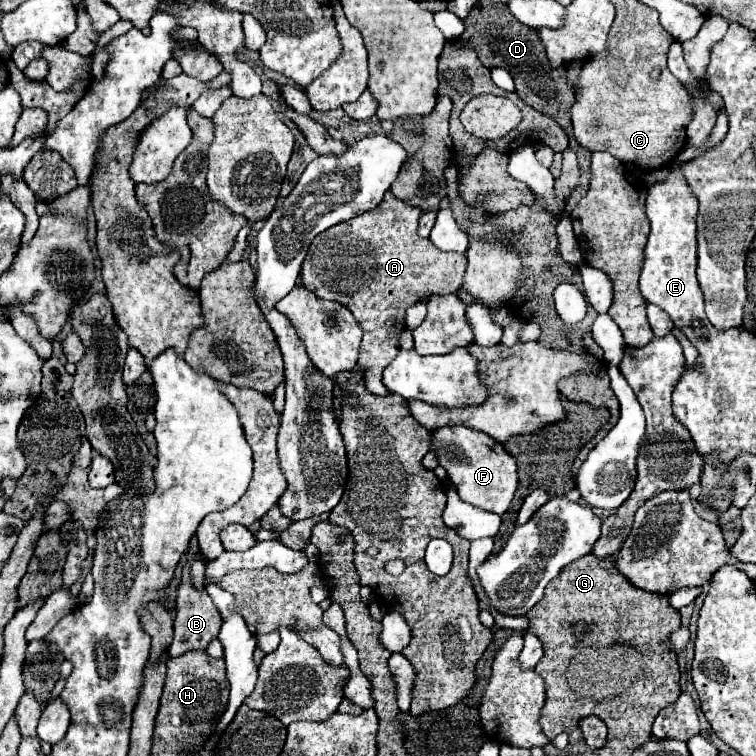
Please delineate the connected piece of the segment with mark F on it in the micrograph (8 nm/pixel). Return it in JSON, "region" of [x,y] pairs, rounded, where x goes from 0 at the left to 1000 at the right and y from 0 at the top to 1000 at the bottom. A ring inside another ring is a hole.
{"region":[[[590,563],[571,571],[571,590],[582,616],[593,624],[608,659],[638,675],[651,675],[667,680],[675,672],[680,651],[685,646],[683,608],[667,595],[664,587],[653,585],[648,577],[630,571],[616,563]]]}

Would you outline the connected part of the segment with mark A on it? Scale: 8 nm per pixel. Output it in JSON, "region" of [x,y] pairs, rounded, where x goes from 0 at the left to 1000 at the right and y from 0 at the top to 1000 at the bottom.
{"region":[[[511,254],[495,278],[421,310],[399,349],[399,376],[421,394],[455,402],[481,437],[471,487],[484,516],[495,524],[516,521],[503,505],[503,489],[526,468],[526,444],[537,431],[537,407],[561,394],[561,389],[603,386],[614,365],[616,336],[582,333],[569,317],[553,312],[550,296],[556,283],[548,272]]]}

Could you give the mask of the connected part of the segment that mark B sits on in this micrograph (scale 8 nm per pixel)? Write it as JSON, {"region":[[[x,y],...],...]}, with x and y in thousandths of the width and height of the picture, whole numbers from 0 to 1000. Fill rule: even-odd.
{"region":[[[243,749],[241,770],[235,775],[235,791],[233,791],[233,815],[230,815],[230,847],[222,857],[222,868],[233,870],[241,868],[249,860],[272,860],[272,854],[288,841],[294,823],[286,802],[280,799],[278,788],[265,780],[254,780],[254,772],[249,770],[249,749]]]}

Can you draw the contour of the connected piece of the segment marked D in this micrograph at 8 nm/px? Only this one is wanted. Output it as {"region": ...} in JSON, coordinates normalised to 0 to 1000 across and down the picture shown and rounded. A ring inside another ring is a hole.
{"region":[[[648,5],[648,8],[627,8],[619,19],[619,24],[614,26],[616,32],[616,40],[614,45],[606,50],[606,61],[616,61],[616,63],[624,63],[635,82],[643,87],[643,90],[651,90],[651,87],[664,87],[669,90],[677,103],[680,103],[680,111],[683,111],[683,124],[704,143],[730,153],[743,169],[746,175],[751,177],[754,183],[754,196],[765,204],[765,214],[767,214],[767,246],[762,251],[757,251],[754,262],[749,265],[749,283],[751,278],[757,278],[757,272],[775,257],[778,251],[778,238],[780,238],[780,230],[778,230],[778,222],[780,222],[780,201],[772,198],[762,185],[759,185],[759,177],[757,177],[757,161],[754,161],[754,140],[759,135],[759,116],[757,111],[751,108],[751,101],[749,101],[749,90],[738,90],[733,93],[722,77],[722,69],[720,69],[720,61],[709,45],[709,40],[701,40],[698,34],[690,34],[683,24],[677,24],[677,19],[672,19],[672,11],[667,5]]]}

